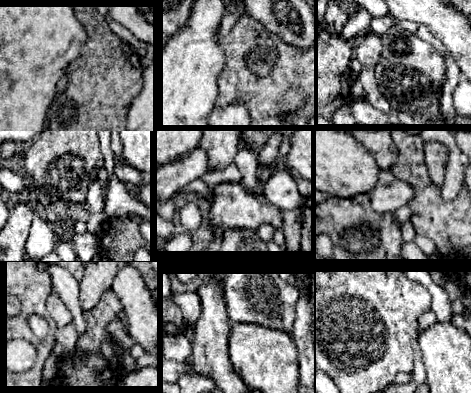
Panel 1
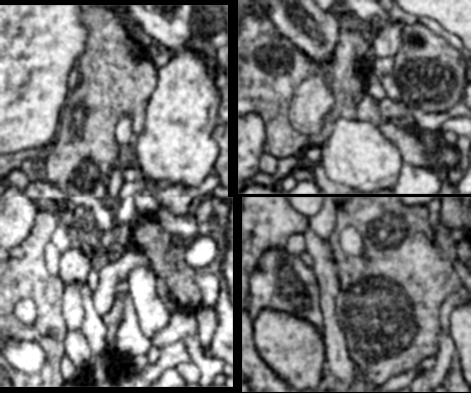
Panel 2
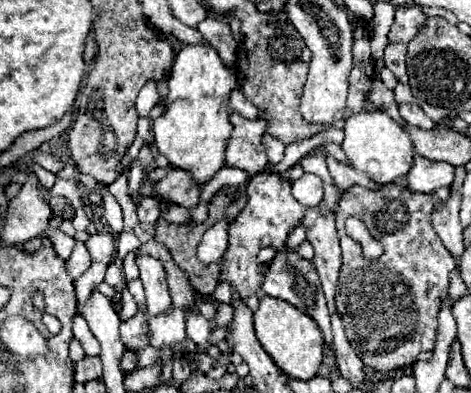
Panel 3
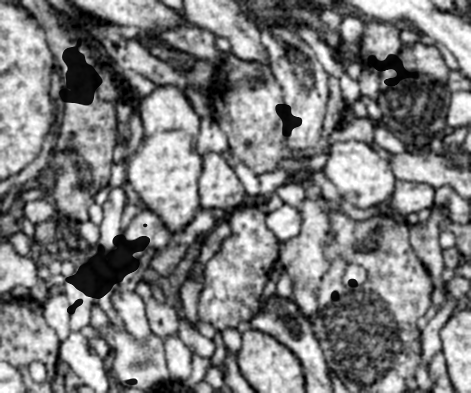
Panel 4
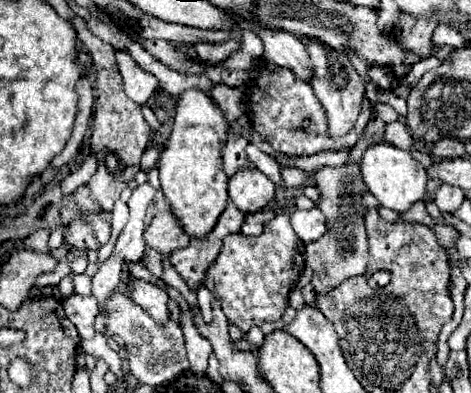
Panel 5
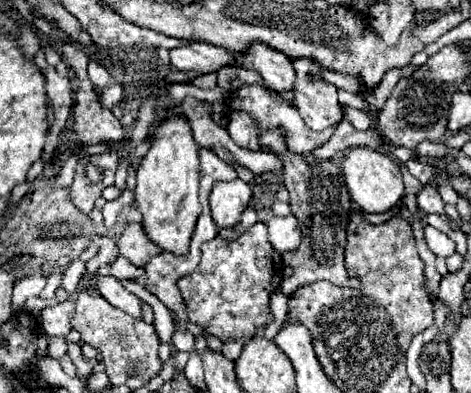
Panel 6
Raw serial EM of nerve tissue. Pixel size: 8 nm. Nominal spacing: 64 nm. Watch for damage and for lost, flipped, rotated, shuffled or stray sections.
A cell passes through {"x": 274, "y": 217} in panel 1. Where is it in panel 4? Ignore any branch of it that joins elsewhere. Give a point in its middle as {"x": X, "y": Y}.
{"x": 234, "y": 278}

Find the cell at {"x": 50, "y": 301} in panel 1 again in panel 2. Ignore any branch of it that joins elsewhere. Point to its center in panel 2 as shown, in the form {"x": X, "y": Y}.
{"x": 73, "y": 299}

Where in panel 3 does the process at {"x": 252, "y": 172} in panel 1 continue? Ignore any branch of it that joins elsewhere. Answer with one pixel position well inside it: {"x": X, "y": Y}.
{"x": 276, "y": 151}

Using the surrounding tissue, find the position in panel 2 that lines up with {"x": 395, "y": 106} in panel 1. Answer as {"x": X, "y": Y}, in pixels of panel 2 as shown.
{"x": 411, "y": 100}

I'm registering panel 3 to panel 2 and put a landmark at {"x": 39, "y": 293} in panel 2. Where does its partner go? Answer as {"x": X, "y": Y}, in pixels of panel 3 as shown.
{"x": 51, "y": 281}

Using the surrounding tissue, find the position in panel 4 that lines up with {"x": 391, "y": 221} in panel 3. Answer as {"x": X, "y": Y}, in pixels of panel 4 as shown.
{"x": 371, "y": 246}

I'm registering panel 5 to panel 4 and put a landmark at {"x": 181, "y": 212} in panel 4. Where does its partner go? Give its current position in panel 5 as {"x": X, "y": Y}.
{"x": 209, "y": 208}

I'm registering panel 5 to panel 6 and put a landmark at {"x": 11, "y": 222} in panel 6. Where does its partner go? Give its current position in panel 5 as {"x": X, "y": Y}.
{"x": 34, "y": 212}

